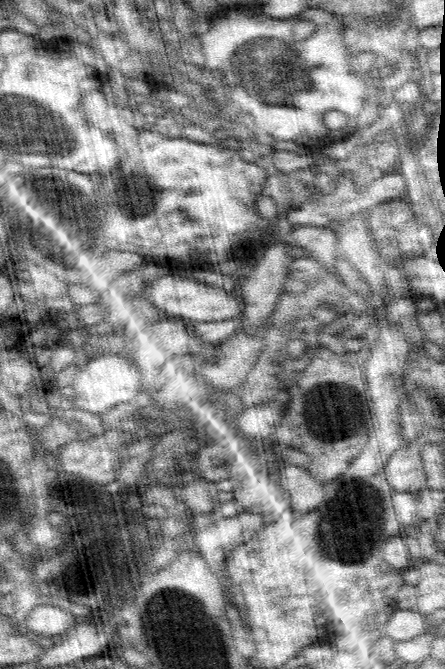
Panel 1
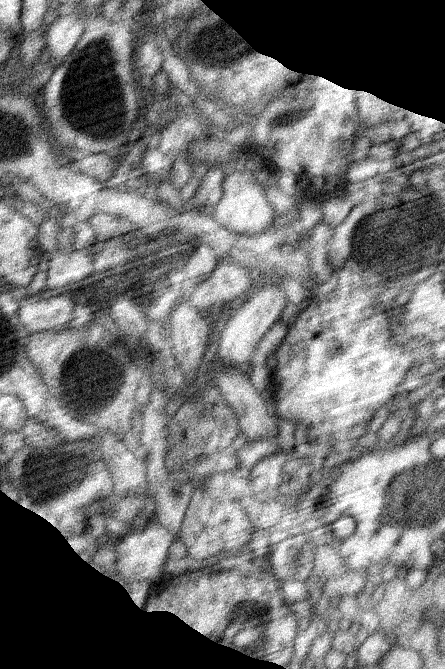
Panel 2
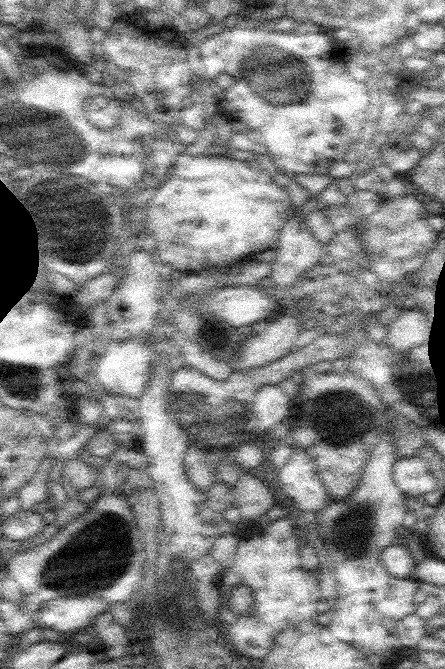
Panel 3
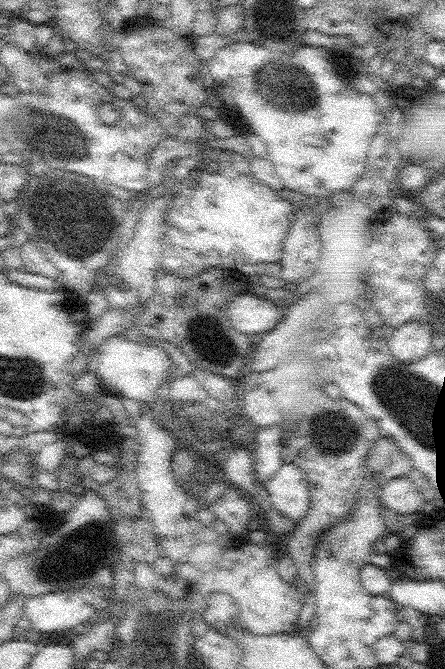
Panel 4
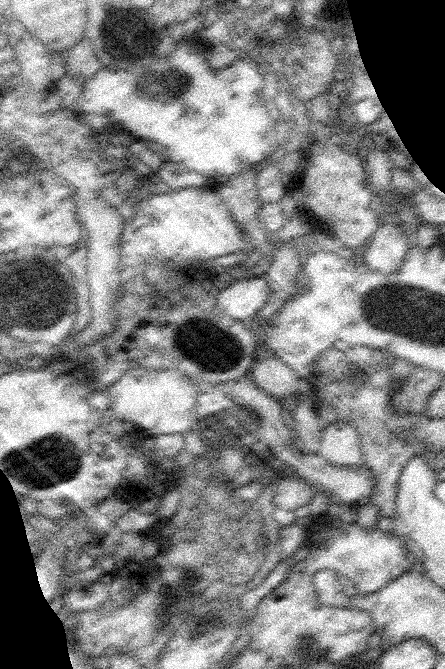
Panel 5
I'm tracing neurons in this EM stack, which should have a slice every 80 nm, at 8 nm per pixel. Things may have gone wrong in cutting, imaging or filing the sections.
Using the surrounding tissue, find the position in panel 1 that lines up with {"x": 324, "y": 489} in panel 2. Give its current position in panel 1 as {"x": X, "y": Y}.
{"x": 312, "y": 155}

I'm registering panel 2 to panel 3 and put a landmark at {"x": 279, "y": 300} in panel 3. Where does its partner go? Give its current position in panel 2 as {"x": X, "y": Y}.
{"x": 223, "y": 386}

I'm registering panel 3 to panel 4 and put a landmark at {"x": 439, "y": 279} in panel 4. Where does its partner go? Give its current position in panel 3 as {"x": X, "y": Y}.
{"x": 439, "y": 257}

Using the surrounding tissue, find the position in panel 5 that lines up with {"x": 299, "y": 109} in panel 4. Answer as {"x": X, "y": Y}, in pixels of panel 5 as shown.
{"x": 185, "y": 101}

